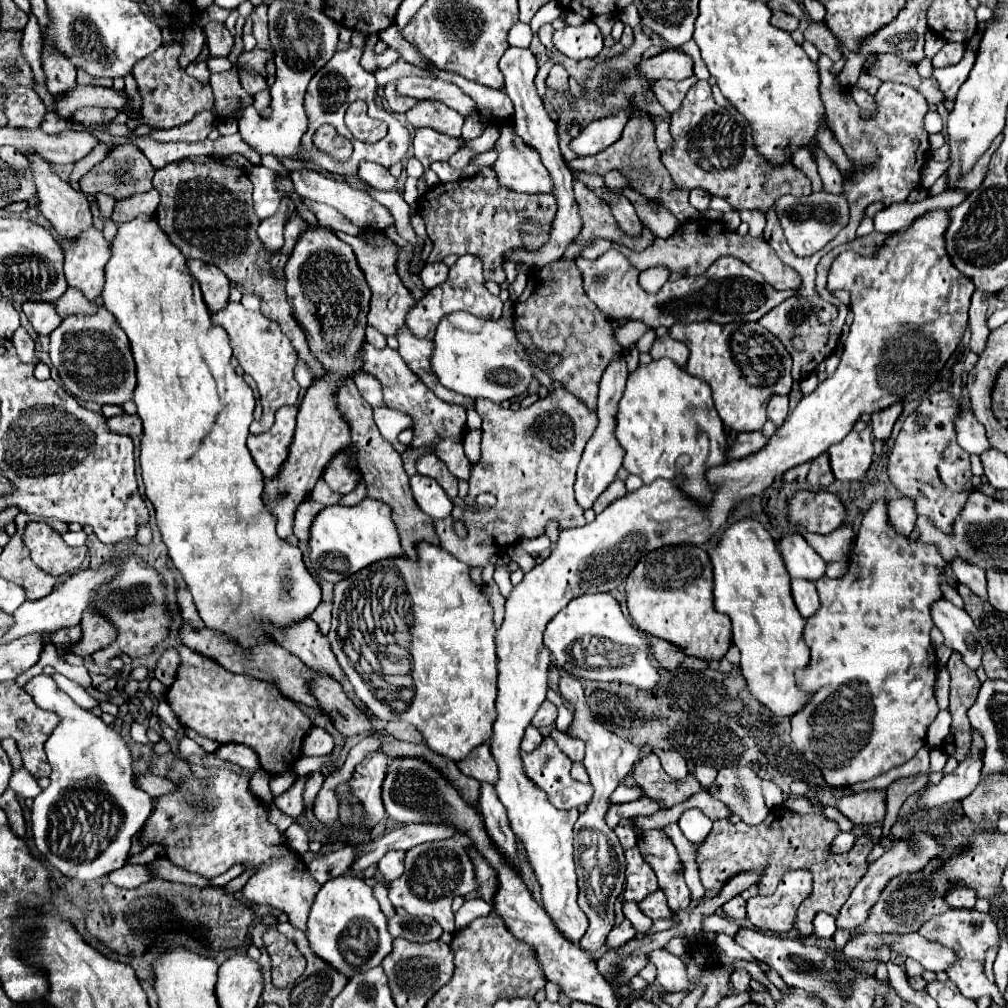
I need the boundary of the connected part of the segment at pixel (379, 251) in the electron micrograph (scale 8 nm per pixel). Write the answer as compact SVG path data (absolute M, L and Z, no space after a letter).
M362 227L362 235L354 237L354 235L346 235L346 233L338 233L338 237L342 241L346 241L348 245L352 245L354 255L358 259L360 269L366 275L366 283L372 291L372 299L370 299L370 313L368 313L368 323L374 325L380 333L388 335L396 335L396 331L404 325L404 317L410 311L410 307L416 303L416 299L412 297L412 293L404 287L398 271L396 271L396 261L398 261L398 245L394 241L388 239L386 231L382 229L374 229L374 227Z

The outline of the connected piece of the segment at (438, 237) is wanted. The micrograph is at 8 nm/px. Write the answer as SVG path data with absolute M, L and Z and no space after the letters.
M484 167L472 177L458 179L454 183L440 183L430 187L418 199L418 211L426 223L428 237L432 241L432 251L428 263L438 263L446 255L476 255L484 263L484 279L496 281L498 285L506 281L504 255L506 251L524 249L522 223L532 221L546 225L556 215L556 201L550 193L516 193L510 189L500 189L496 185L490 167Z

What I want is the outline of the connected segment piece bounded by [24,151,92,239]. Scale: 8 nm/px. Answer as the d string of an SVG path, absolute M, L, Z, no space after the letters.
M28 151L24 153L30 161L30 169L32 169L32 179L34 179L34 185L36 185L36 195L40 199L38 203L38 209L40 213L54 225L54 229L58 231L58 237L64 237L64 239L72 239L76 237L80 231L84 231L88 225L92 225L92 213L90 213L90 205L88 205L88 199L84 193L80 191L74 191L70 187L68 181L62 181L60 175L54 171L52 163L42 159L40 155Z

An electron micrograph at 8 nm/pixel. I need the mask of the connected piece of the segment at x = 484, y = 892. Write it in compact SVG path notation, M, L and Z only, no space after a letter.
M468 849L468 857L472 859L474 871L476 871L476 881L478 881L478 893L484 901L492 901L492 893L496 891L496 871L484 863L484 857L480 857L480 853L476 849Z

